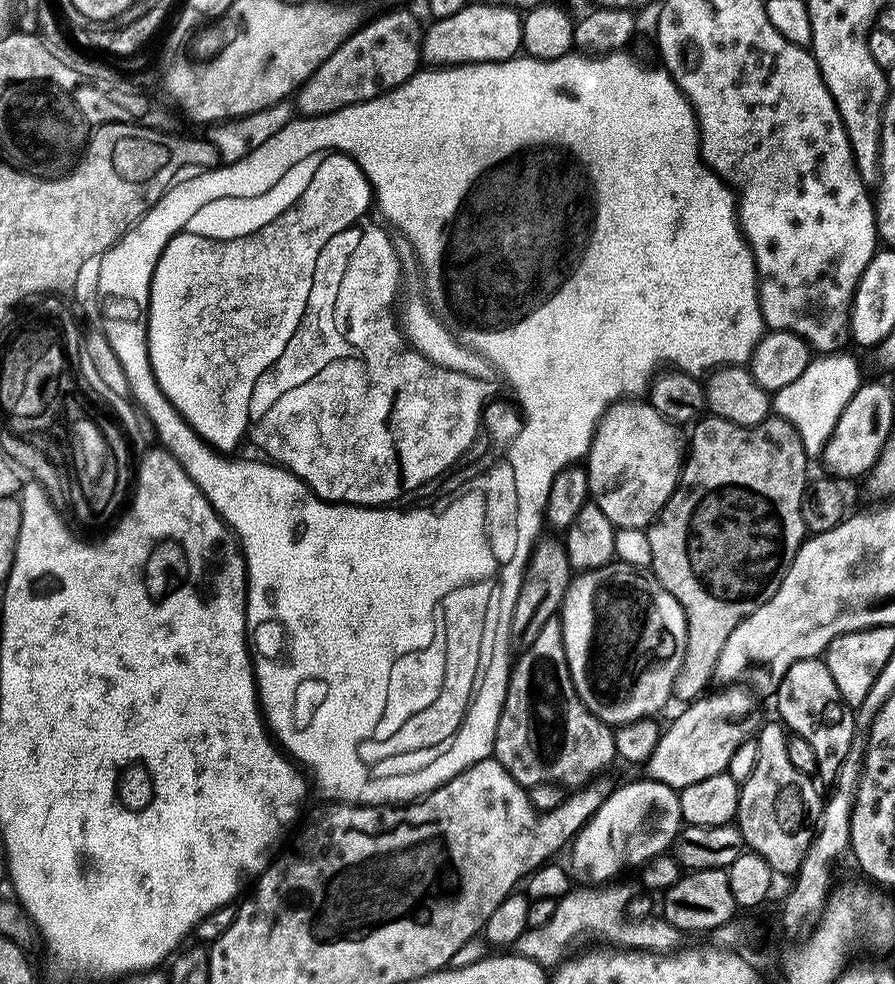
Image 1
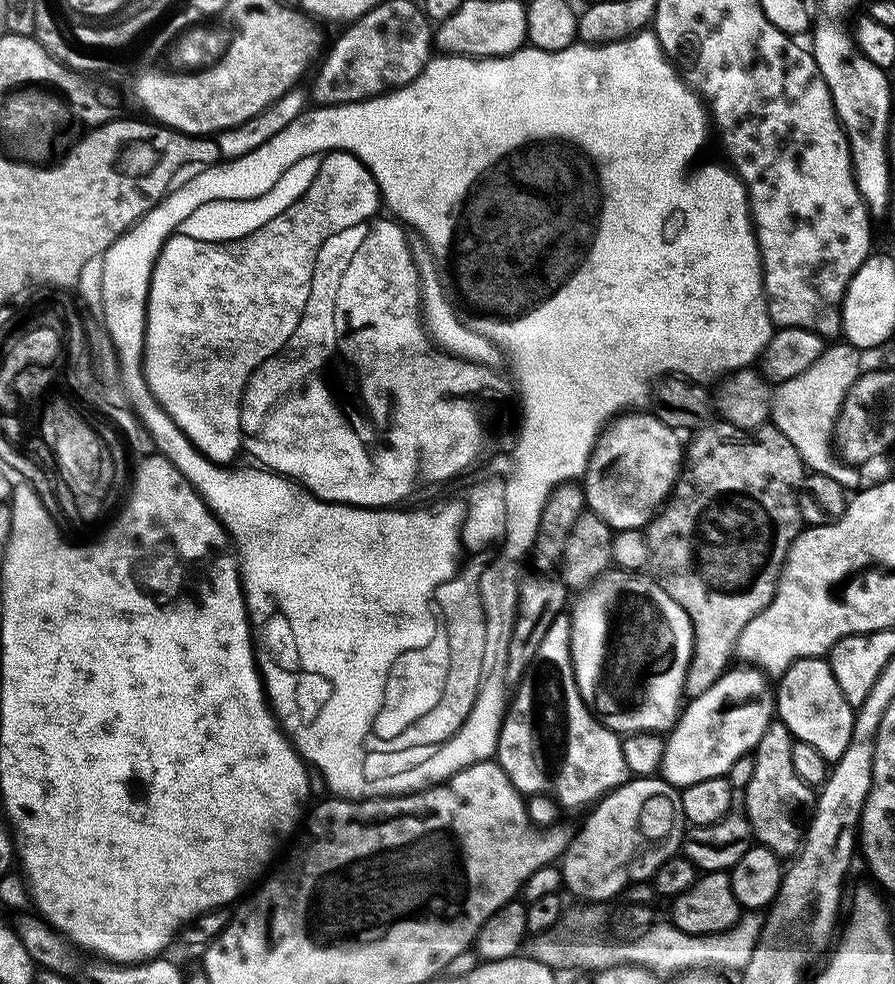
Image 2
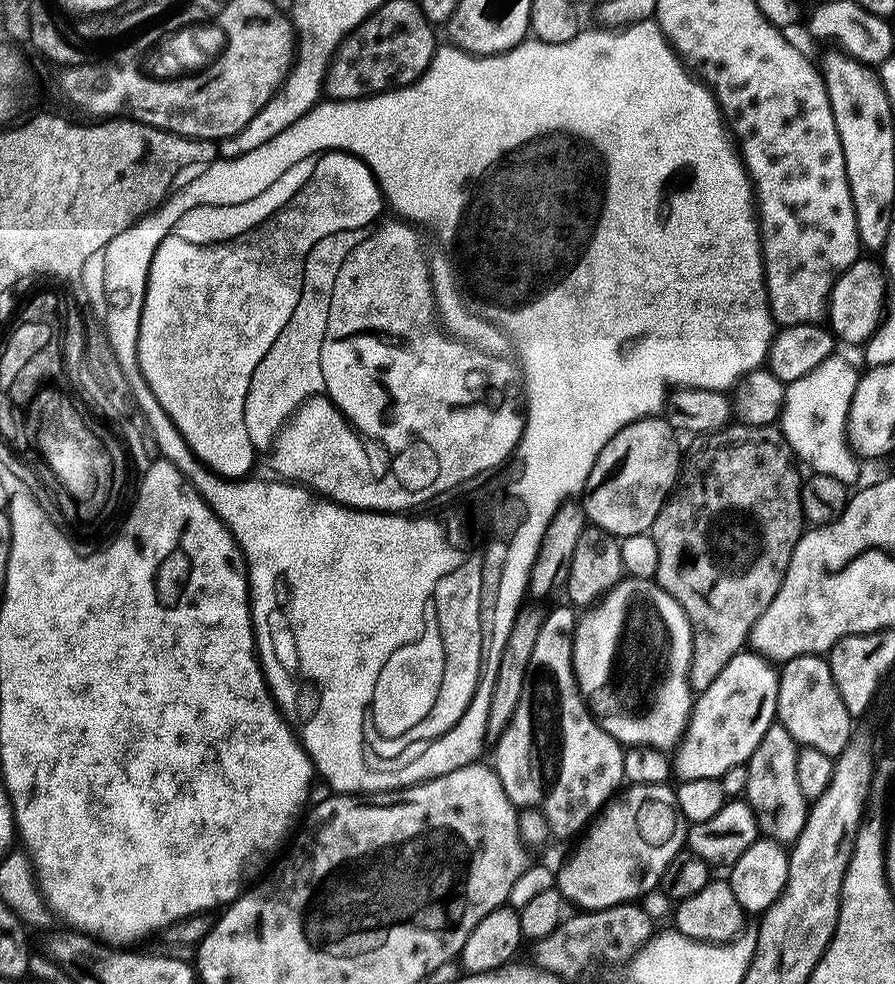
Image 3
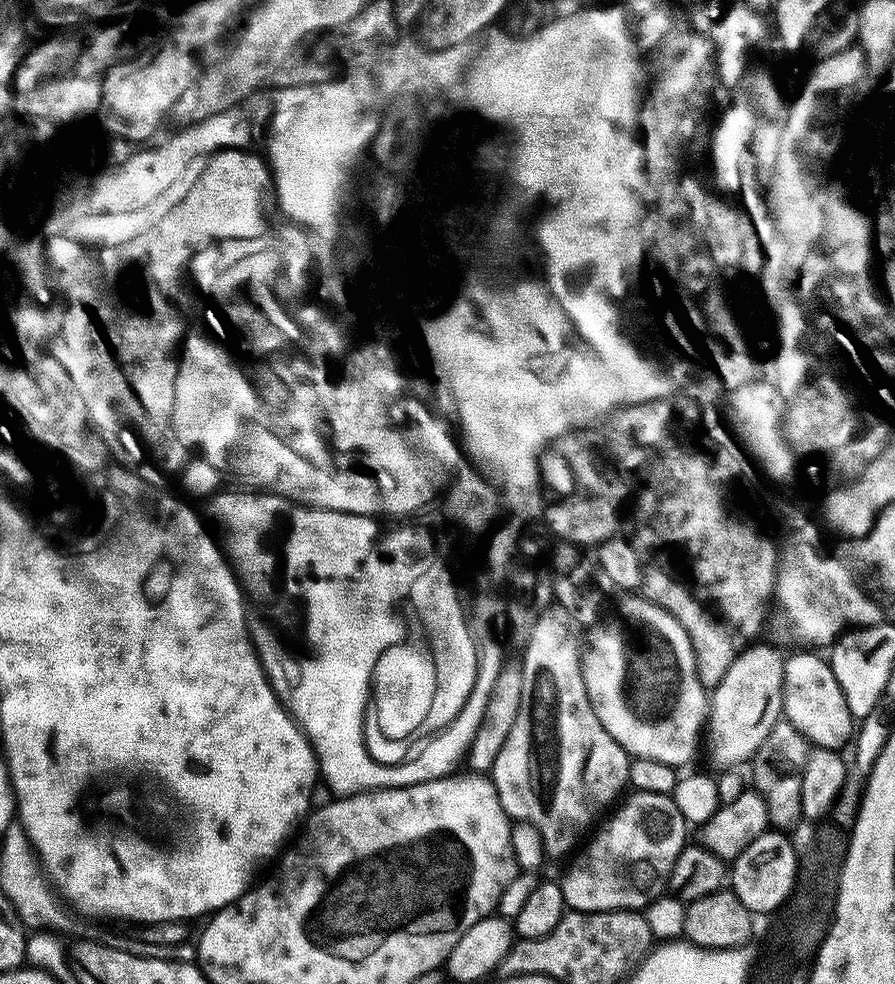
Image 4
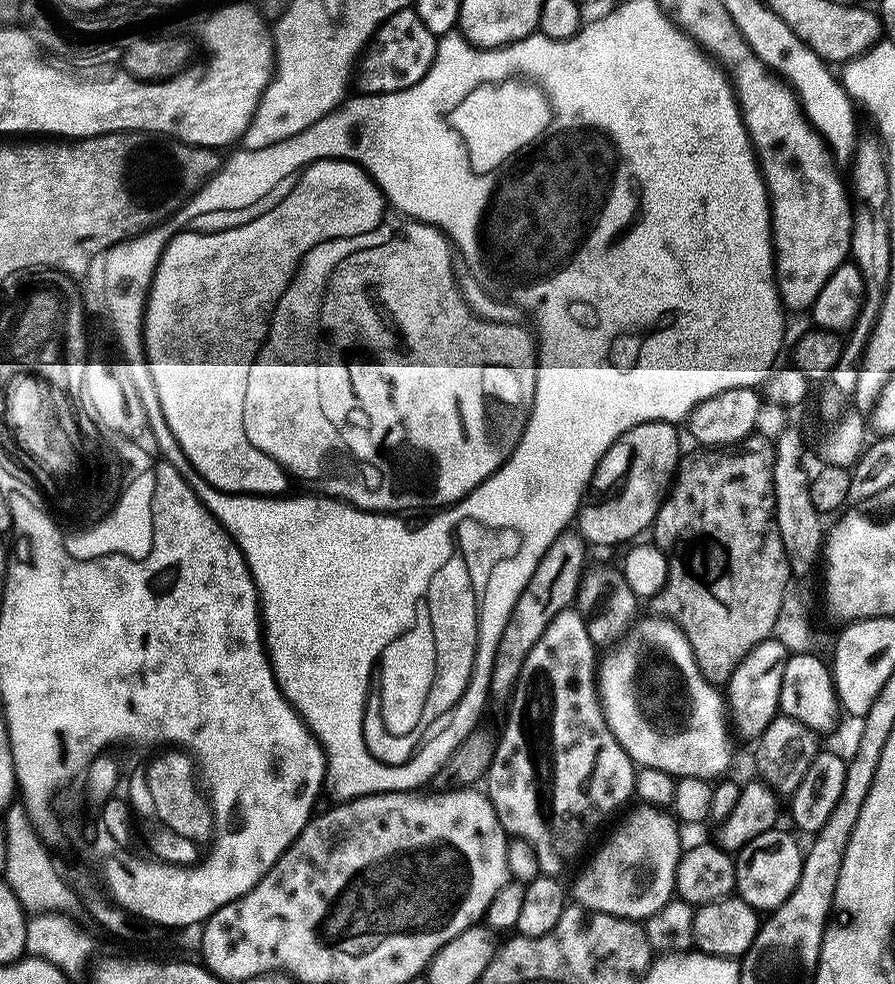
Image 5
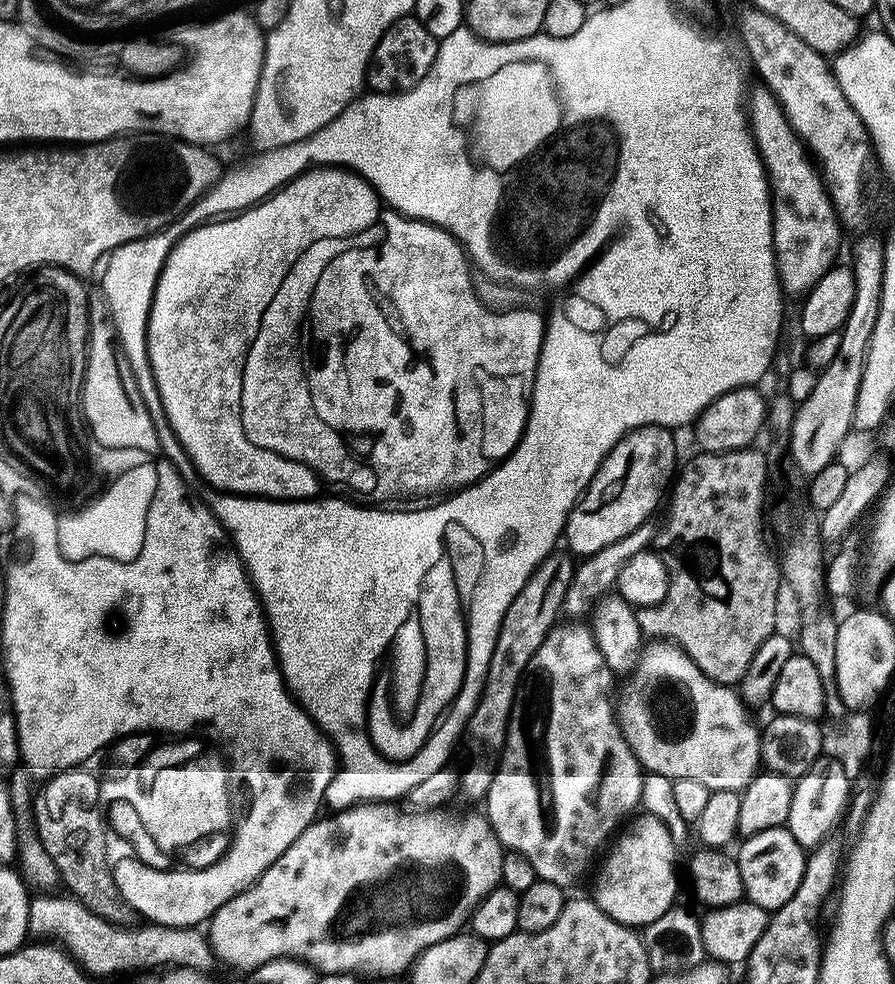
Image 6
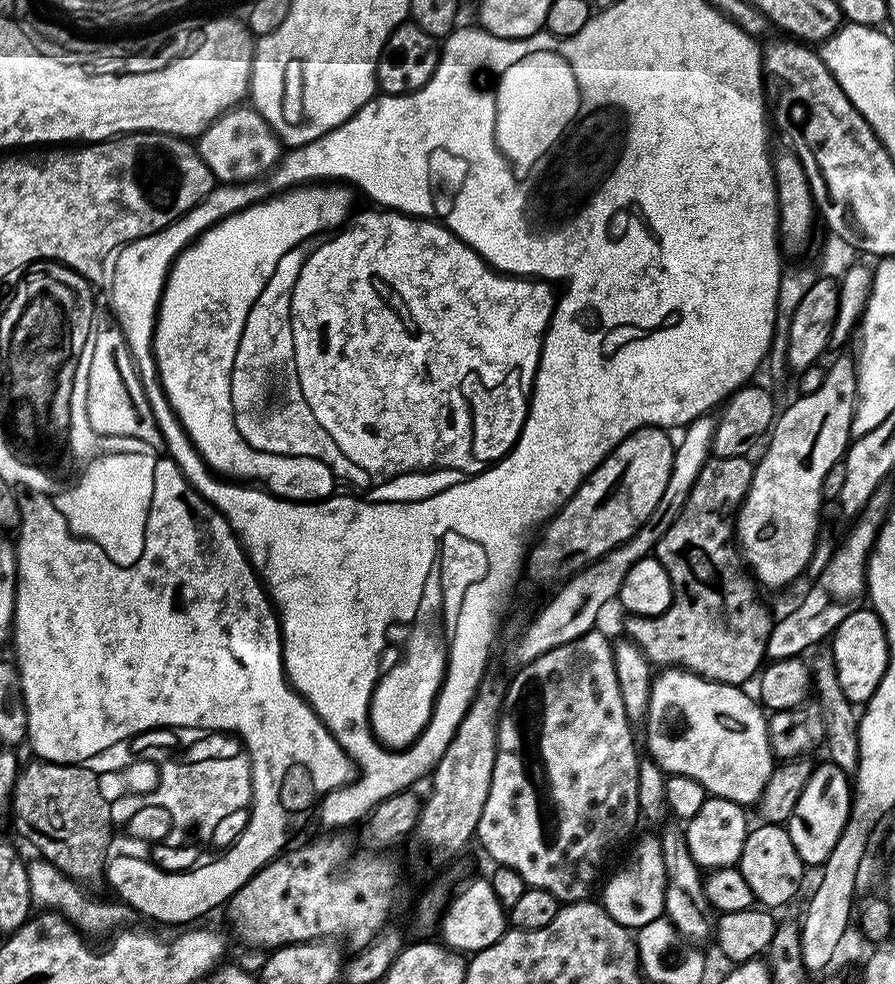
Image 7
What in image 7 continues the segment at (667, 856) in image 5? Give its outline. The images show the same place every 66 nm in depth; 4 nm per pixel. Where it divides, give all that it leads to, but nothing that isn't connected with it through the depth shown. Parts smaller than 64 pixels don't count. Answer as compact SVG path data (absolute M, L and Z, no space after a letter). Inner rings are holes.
M655 835L638 841L636 849L629 854L628 861L611 876L612 873L602 886L602 907L608 911L610 918L614 918L614 922L618 922L623 928L637 930L664 916L666 862L662 862L662 846Z

